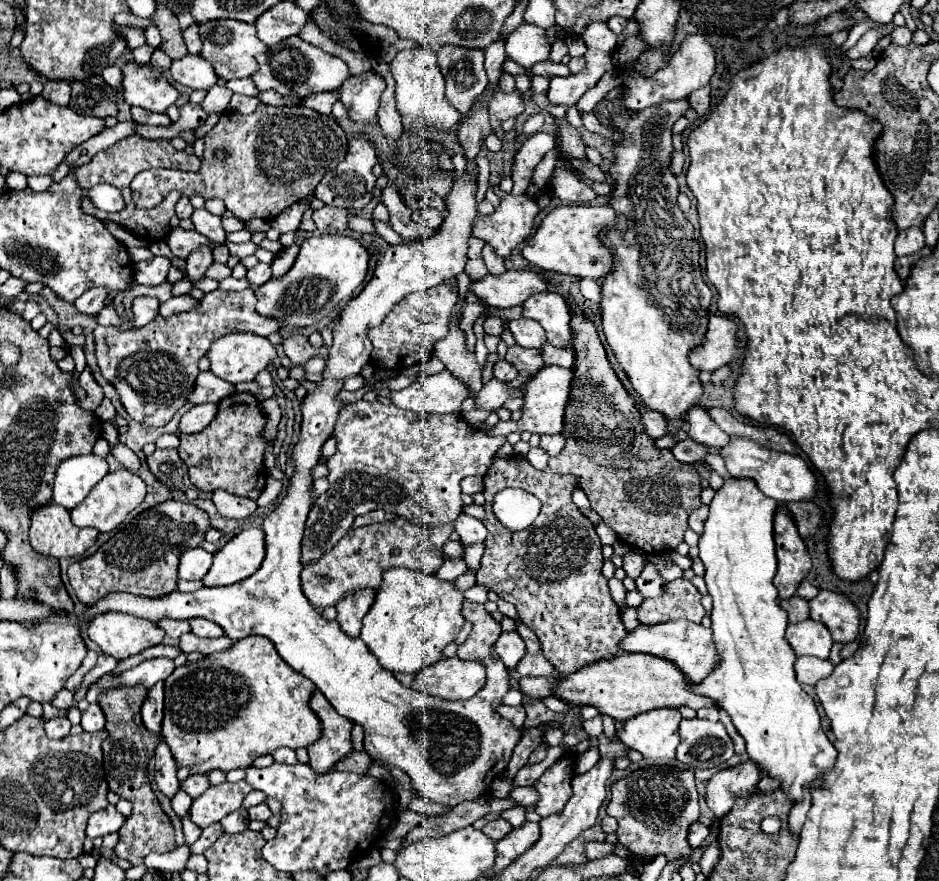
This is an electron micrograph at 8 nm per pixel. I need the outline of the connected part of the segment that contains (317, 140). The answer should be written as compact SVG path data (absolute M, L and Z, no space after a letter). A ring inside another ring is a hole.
M258 104L258 108L252 114L238 114L238 112L224 112L218 120L218 124L204 136L204 160L202 166L196 174L186 174L182 170L144 170L140 172L130 188L132 188L132 198L140 208L154 208L158 206L164 196L172 190L182 192L184 196L200 194L206 200L210 198L220 198L226 202L226 208L240 220L250 220L250 218L262 218L270 222L276 218L282 210L292 206L294 202L306 198L308 194L314 192L318 182L324 178L326 172L336 168L340 160L344 160L348 152L348 138L340 124L332 116L318 114L306 106L266 106ZM224 150L226 158L216 160L216 152Z

